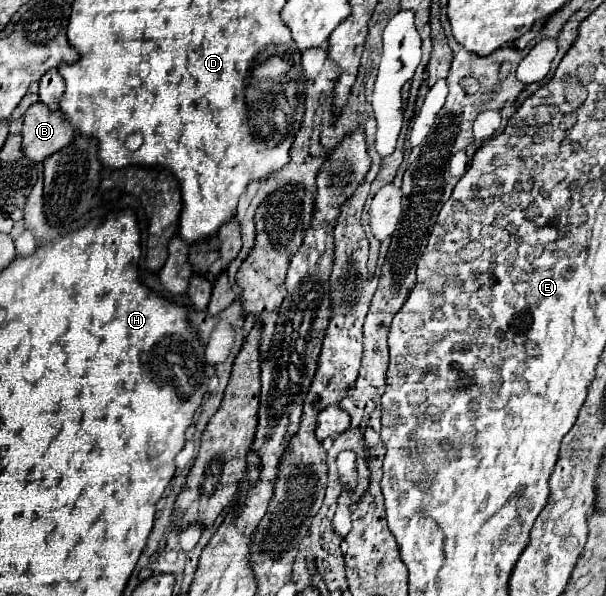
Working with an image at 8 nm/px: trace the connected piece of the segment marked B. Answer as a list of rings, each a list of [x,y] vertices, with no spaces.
[[[38,101],[26,111],[20,135],[24,155],[34,163],[42,163],[74,141],[74,127],[62,119],[60,111],[50,111]]]

